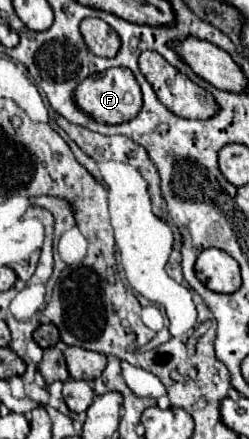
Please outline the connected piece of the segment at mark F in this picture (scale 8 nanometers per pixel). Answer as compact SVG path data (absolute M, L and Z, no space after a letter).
M110 68L84 78L76 86L76 106L102 124L122 124L138 116L142 108L142 92L128 68Z

